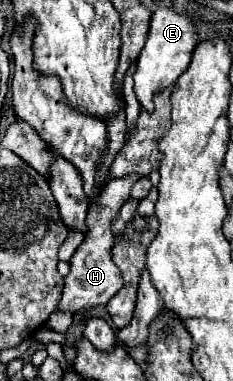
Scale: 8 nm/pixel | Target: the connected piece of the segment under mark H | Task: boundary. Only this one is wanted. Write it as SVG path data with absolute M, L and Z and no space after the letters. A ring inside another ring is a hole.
M142 176L110 178L106 188L102 188L102 196L98 196L98 200L94 200L94 204L90 204L88 216L86 216L88 234L70 262L70 274L66 276L64 294L62 294L62 300L58 304L60 310L76 314L76 312L106 304L122 288L122 276L118 272L118 266L112 262L112 246L114 246L112 222L118 218L122 204L130 198L130 190L140 178Z

